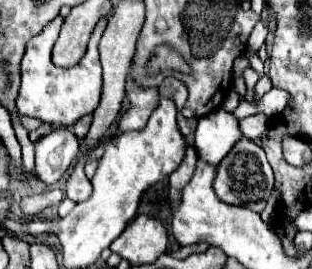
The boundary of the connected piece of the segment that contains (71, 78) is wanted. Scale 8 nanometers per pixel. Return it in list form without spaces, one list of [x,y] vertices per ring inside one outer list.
[[[63,17],[53,19],[51,23],[47,23],[47,29],[43,29],[35,39],[27,41],[25,47],[25,57],[23,57],[23,81],[19,87],[19,95],[17,95],[17,111],[19,115],[25,117],[35,117],[41,119],[43,123],[63,123],[63,125],[73,125],[79,117],[93,113],[95,107],[101,101],[101,63],[99,63],[99,39],[105,31],[107,19],[103,17],[97,25],[95,31],[91,35],[89,47],[85,57],[79,61],[79,65],[75,65],[73,69],[64,69],[56,67],[51,59],[53,45],[59,37],[59,29],[61,29]]]

